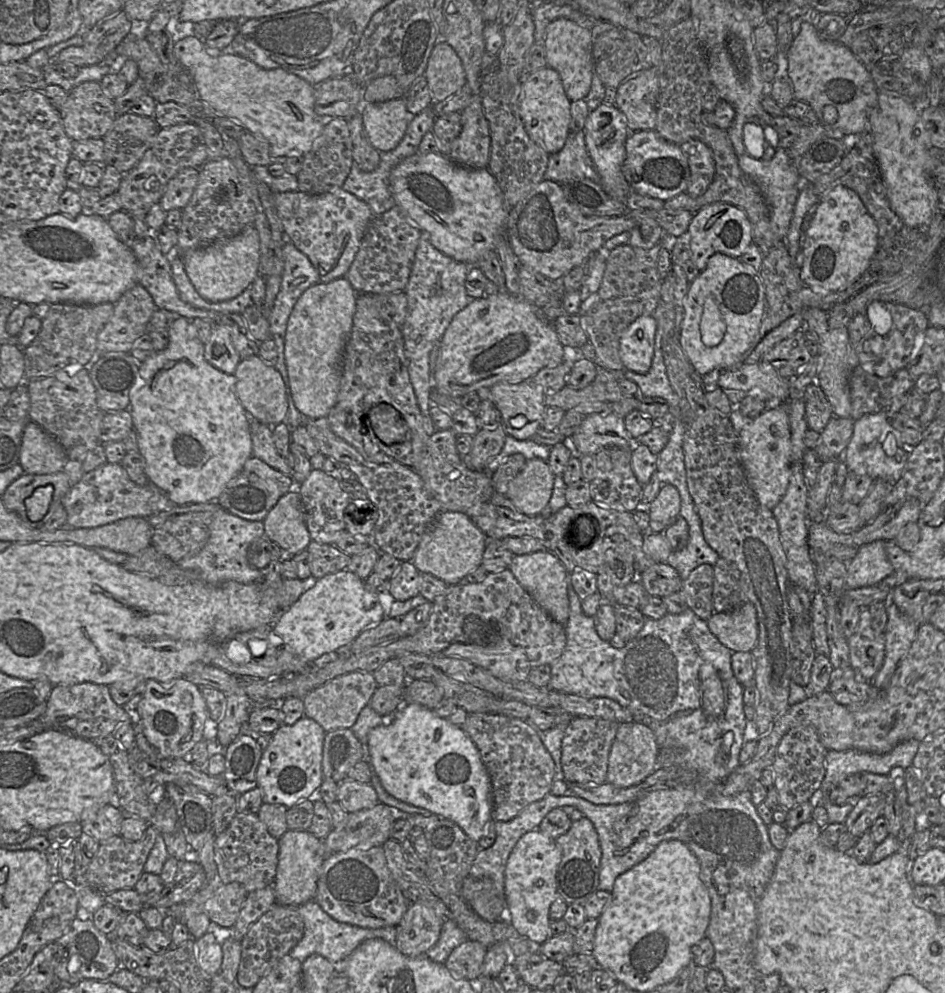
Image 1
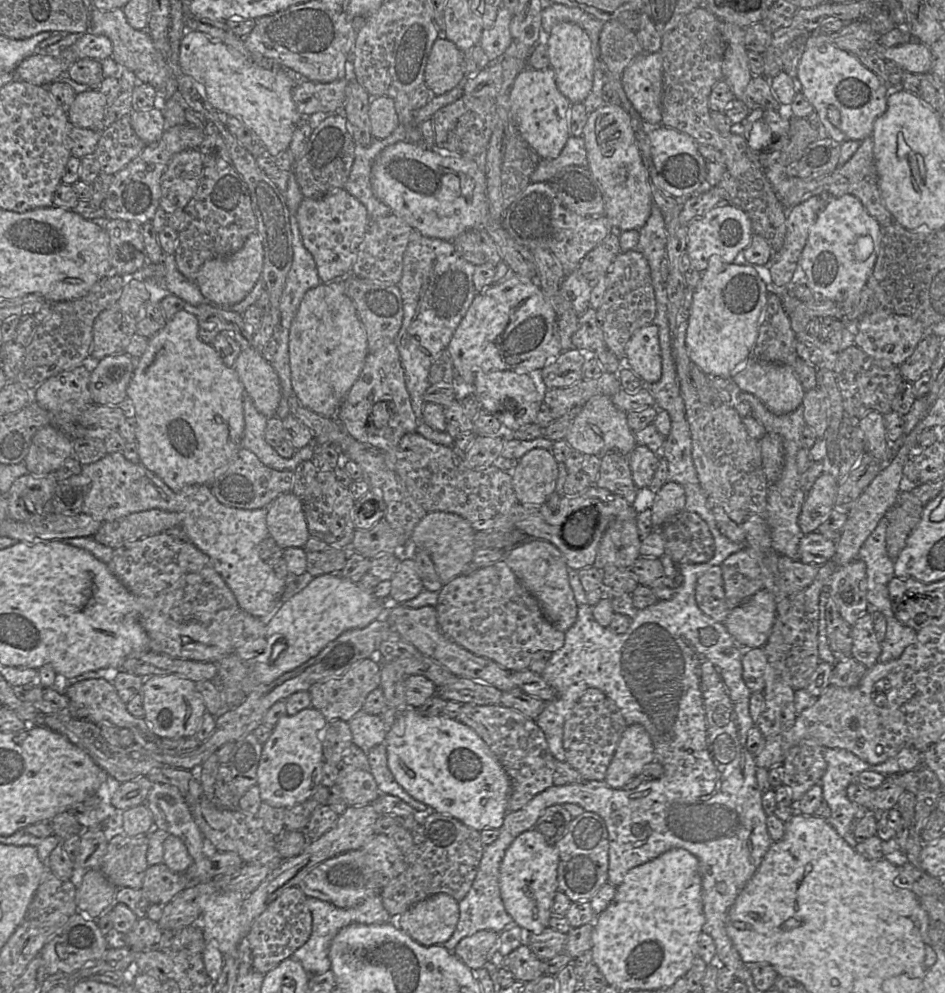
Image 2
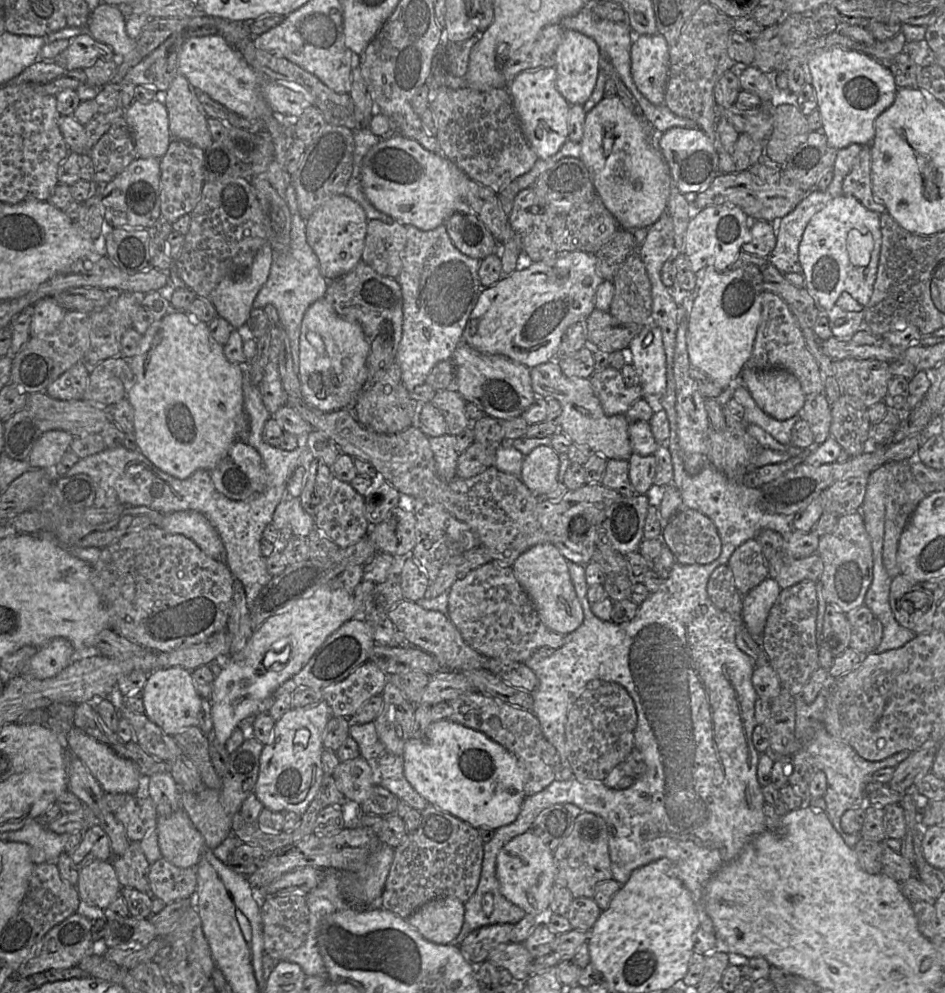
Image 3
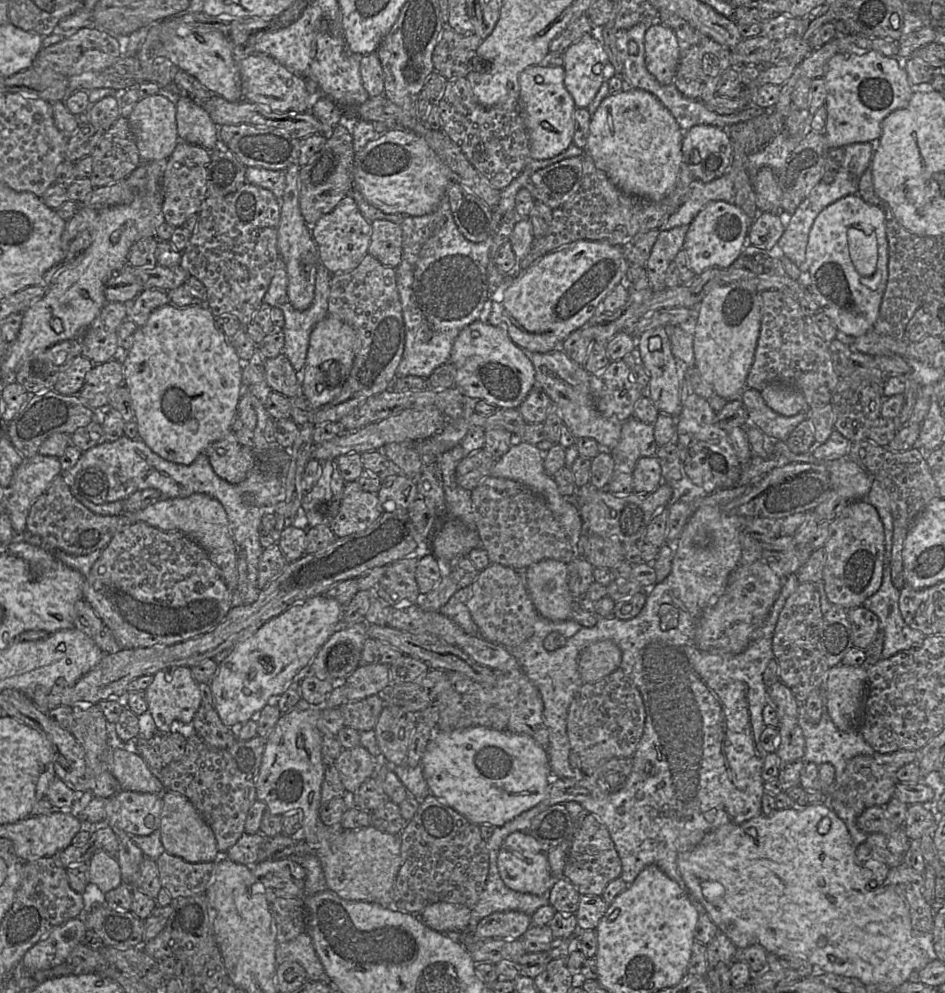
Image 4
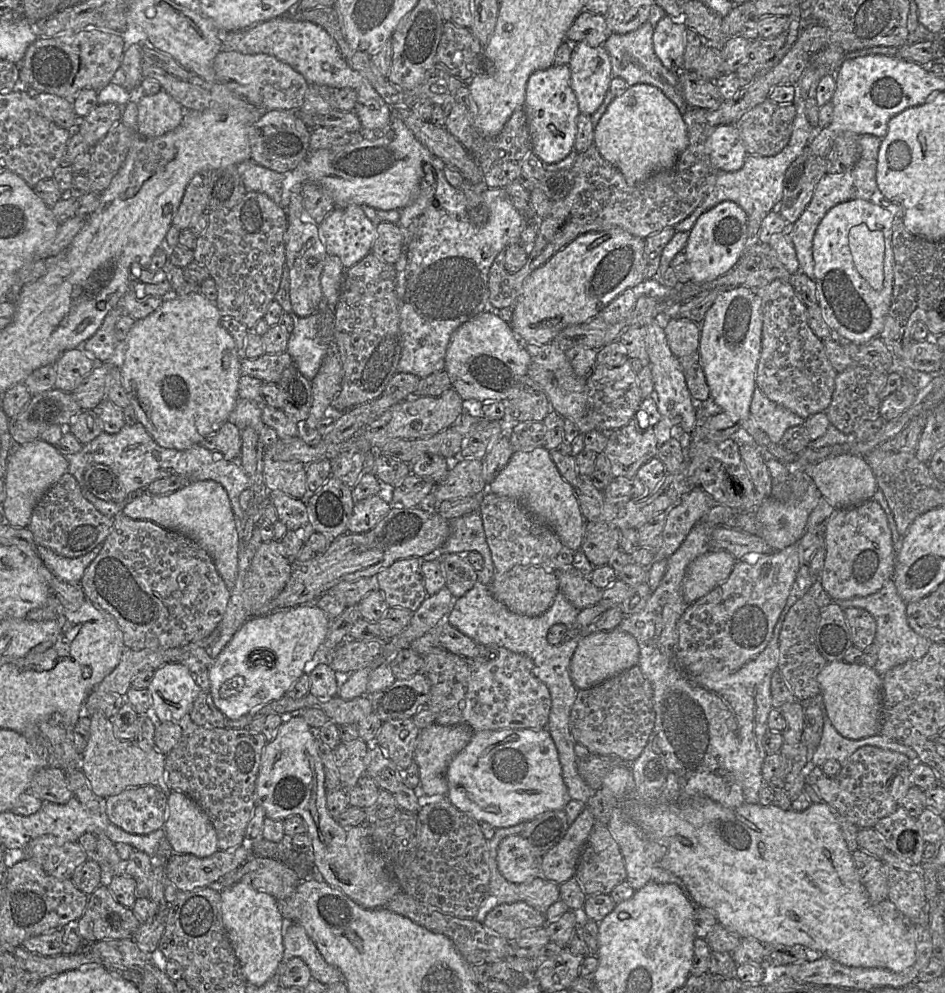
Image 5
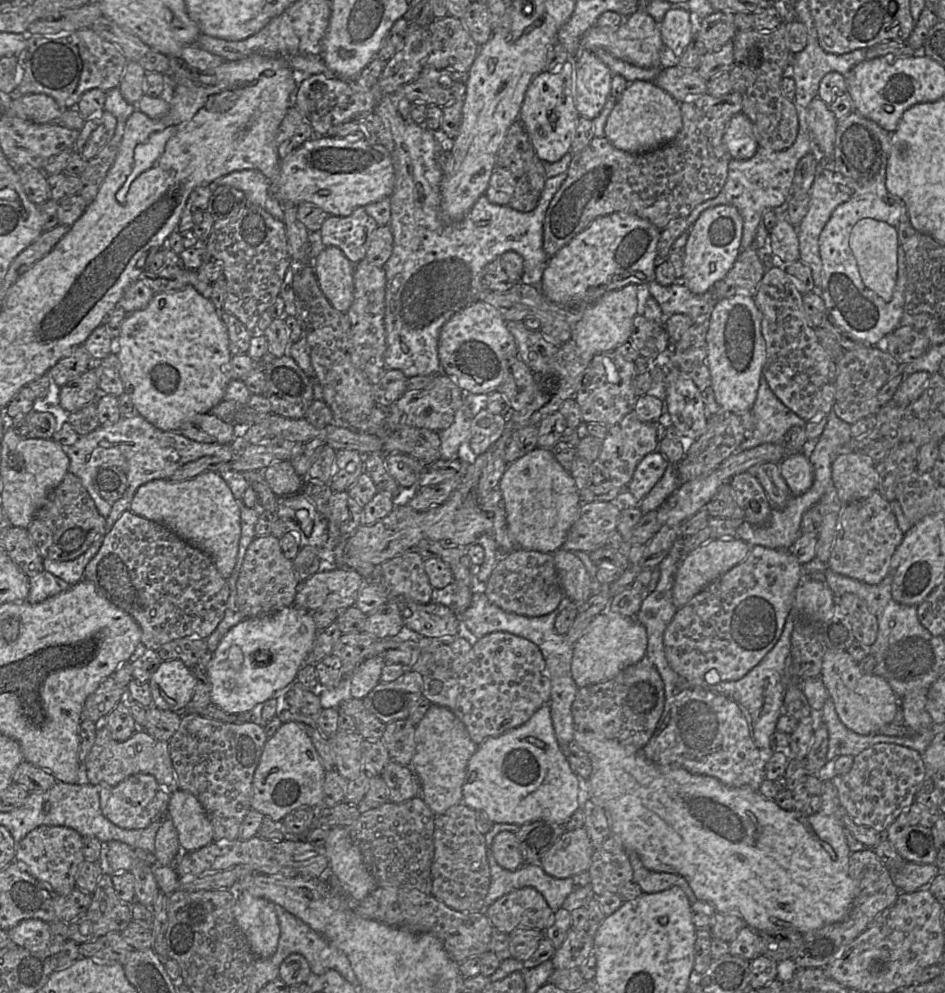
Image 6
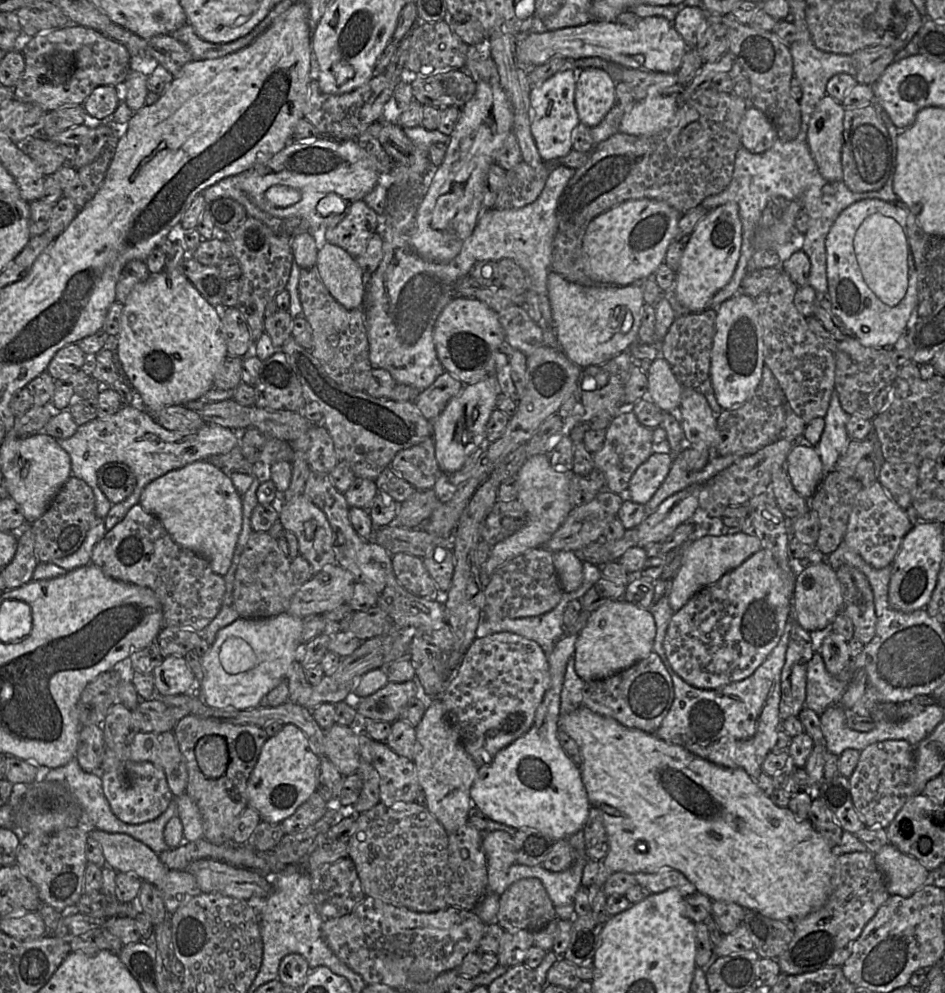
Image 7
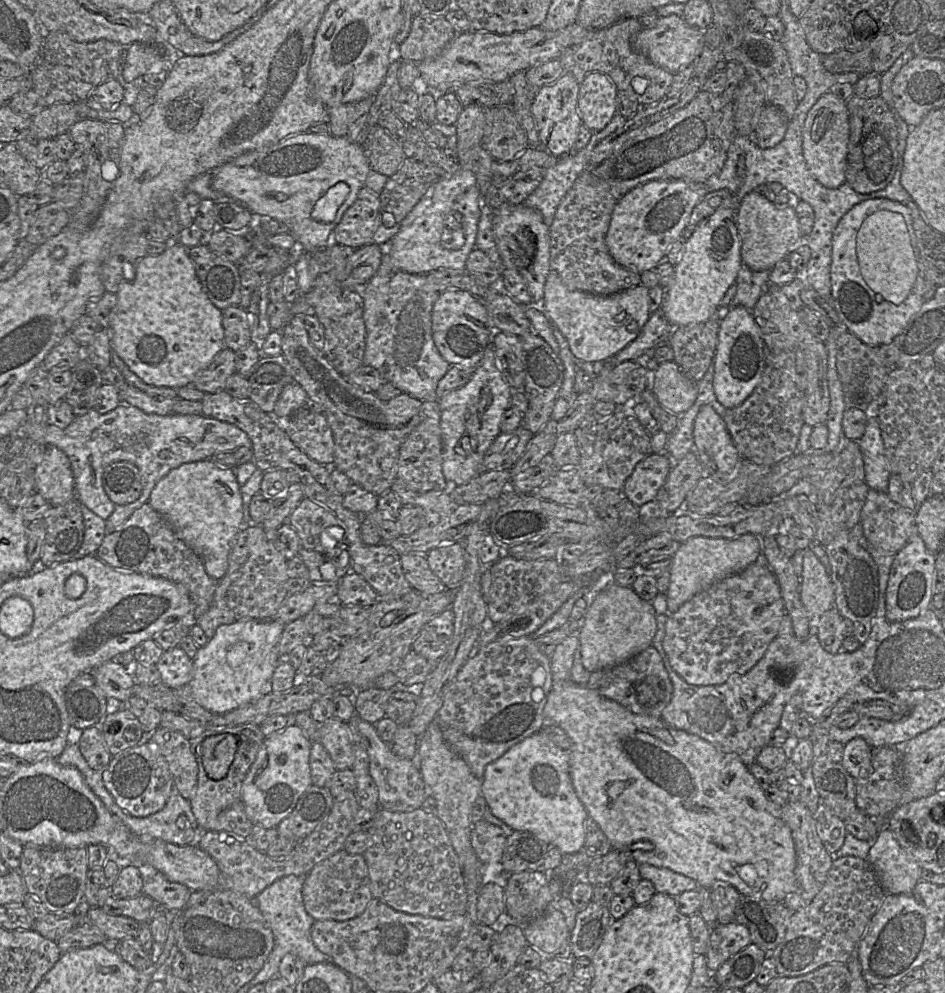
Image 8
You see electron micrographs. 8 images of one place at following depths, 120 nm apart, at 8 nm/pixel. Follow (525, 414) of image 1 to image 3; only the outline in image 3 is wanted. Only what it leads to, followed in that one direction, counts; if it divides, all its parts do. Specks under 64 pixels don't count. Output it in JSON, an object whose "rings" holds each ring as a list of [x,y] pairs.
{"rings":[[[461,342],[452,357],[456,366],[455,388],[466,402],[481,405],[485,413],[499,420],[512,419],[521,416],[533,403],[535,393],[532,389],[530,369],[501,354],[484,354]]]}

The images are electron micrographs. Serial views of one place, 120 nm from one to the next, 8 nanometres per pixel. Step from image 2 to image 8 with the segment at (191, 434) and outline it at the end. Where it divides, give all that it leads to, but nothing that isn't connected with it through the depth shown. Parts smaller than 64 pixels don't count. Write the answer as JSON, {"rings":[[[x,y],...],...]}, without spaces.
{"rings":[[[171,241],[159,255],[142,258],[136,265],[134,279],[122,281],[116,296],[117,304],[111,314],[111,347],[130,370],[149,385],[185,386],[225,347],[222,311],[204,292],[188,249],[179,241]]]}

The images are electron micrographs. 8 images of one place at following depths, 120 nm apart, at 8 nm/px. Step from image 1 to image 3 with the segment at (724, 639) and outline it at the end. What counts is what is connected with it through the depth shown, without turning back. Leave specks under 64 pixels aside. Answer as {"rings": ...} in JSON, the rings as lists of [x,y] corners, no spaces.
{"rings":[[[767,577],[744,595],[742,599],[742,621],[754,638],[760,639],[771,607],[780,594],[778,583]]]}

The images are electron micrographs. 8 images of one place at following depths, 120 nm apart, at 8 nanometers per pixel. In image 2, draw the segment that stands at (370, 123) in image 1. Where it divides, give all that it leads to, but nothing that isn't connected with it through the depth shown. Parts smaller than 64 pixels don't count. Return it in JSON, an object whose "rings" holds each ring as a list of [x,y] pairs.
{"rings":[[[388,96],[371,98],[369,117],[375,139],[387,138],[400,125],[394,100]]]}

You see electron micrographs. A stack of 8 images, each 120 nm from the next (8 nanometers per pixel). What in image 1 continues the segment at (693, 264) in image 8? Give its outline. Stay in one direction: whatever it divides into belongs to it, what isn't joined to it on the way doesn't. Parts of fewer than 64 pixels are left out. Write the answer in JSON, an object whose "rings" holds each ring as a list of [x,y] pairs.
{"rings":[[[723,202],[706,205],[694,213],[687,231],[690,234],[689,250],[692,261],[699,271],[706,268],[713,254],[722,253],[733,258],[740,258],[753,242],[751,223],[745,211]]]}

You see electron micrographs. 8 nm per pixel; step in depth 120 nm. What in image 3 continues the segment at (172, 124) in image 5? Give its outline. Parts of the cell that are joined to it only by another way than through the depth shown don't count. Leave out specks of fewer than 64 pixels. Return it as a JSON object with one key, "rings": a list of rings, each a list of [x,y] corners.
{"rings":[[[156,99],[147,103],[134,100],[125,110],[125,119],[137,157],[161,159],[172,141],[165,104]]]}

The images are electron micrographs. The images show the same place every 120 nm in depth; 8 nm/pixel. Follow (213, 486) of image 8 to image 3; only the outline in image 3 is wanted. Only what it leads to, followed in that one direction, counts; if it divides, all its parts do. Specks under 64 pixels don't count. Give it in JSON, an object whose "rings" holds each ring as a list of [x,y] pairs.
{"rings":[[[196,511],[165,514],[160,527],[169,533],[184,535],[208,556],[225,563],[225,548],[216,529]]]}

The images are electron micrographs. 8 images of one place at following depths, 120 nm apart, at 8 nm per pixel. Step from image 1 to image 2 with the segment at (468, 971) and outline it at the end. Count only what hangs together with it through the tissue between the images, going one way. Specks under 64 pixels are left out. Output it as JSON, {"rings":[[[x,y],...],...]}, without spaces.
{"rings":[[[483,930],[462,939],[454,954],[472,971],[476,972],[490,961],[498,959],[500,933]]]}

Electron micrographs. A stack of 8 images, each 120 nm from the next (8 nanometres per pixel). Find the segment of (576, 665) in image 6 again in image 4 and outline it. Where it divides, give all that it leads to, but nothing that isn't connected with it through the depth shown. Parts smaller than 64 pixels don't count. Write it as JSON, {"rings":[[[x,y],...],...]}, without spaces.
{"rings":[[[611,640],[592,643],[579,655],[578,671],[582,684],[594,683],[619,669],[622,654]]]}

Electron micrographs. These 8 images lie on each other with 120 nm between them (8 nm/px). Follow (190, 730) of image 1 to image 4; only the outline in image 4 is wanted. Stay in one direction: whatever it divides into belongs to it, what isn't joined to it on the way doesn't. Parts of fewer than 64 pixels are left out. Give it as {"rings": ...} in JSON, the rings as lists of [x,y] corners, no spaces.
{"rings":[[[178,666],[160,670],[154,674],[152,683],[145,690],[150,711],[155,725],[160,732],[170,732],[173,721],[190,723],[201,705],[198,683],[194,680],[191,667]]]}

